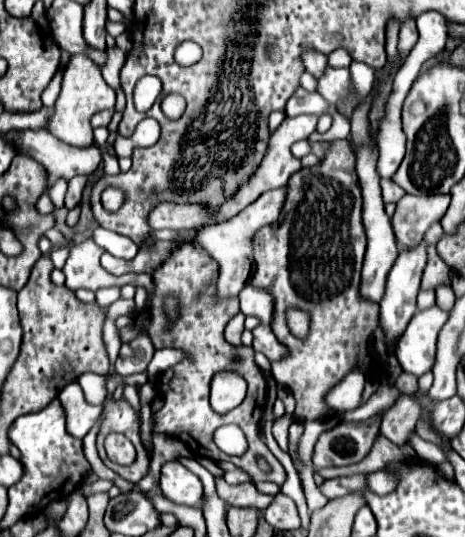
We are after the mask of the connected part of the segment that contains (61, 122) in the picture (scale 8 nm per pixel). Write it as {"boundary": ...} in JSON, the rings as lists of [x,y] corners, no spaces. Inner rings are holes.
{"boundary":[[[72,56],[68,68],[64,70],[62,92],[56,100],[56,112],[50,132],[66,144],[77,147],[90,146],[94,142],[93,128],[90,126],[92,114],[100,110],[114,110],[114,104],[116,104],[116,92],[110,90],[110,86],[104,82],[100,68],[86,56]]]}

